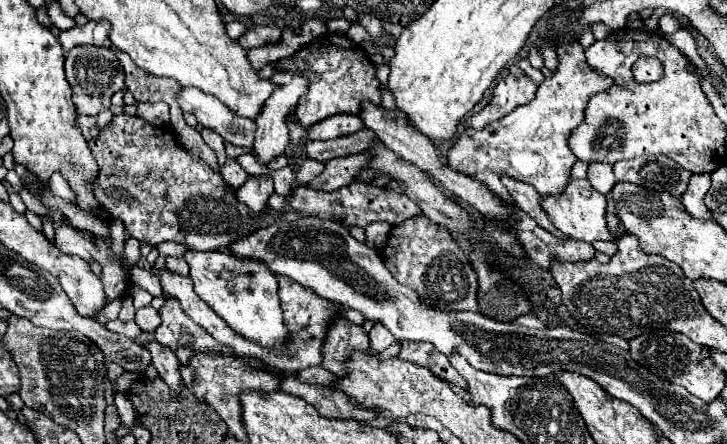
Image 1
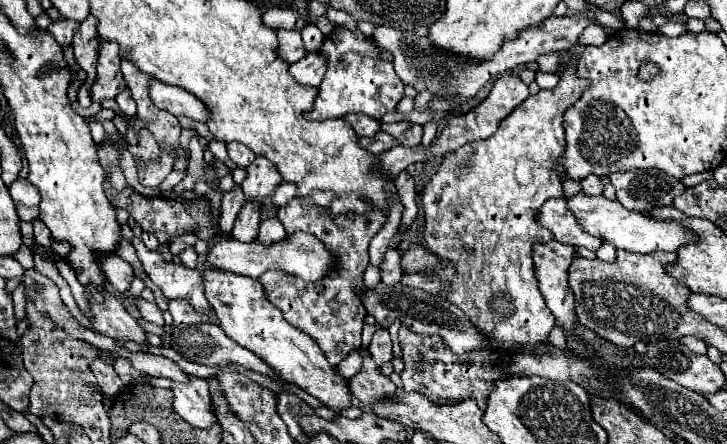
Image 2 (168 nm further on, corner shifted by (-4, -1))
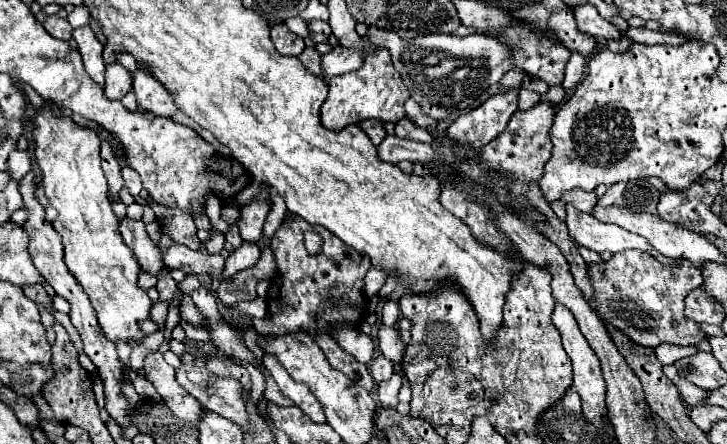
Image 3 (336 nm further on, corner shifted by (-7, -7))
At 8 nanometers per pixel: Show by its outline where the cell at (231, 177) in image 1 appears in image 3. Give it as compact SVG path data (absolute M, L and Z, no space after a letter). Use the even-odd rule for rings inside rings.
M230 225L228 233L226 233L226 245L224 245L224 249L232 253L232 251L238 249L240 245L242 245L242 237L238 235L238 227L236 227L236 225Z

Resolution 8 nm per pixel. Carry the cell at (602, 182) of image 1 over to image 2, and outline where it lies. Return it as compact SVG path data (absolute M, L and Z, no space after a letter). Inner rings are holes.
M587 175L587 177L581 181L581 191L587 193L587 195L601 195L603 189L605 189L603 179L597 177L597 175Z

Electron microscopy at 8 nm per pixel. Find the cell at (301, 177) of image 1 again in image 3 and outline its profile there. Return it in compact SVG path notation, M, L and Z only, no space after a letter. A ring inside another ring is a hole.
M274 193L272 195L272 209L270 209L270 213L266 217L266 223L264 223L264 237L272 237L276 233L276 229L284 221L284 211L286 211L286 207L284 207L282 197L278 193Z

